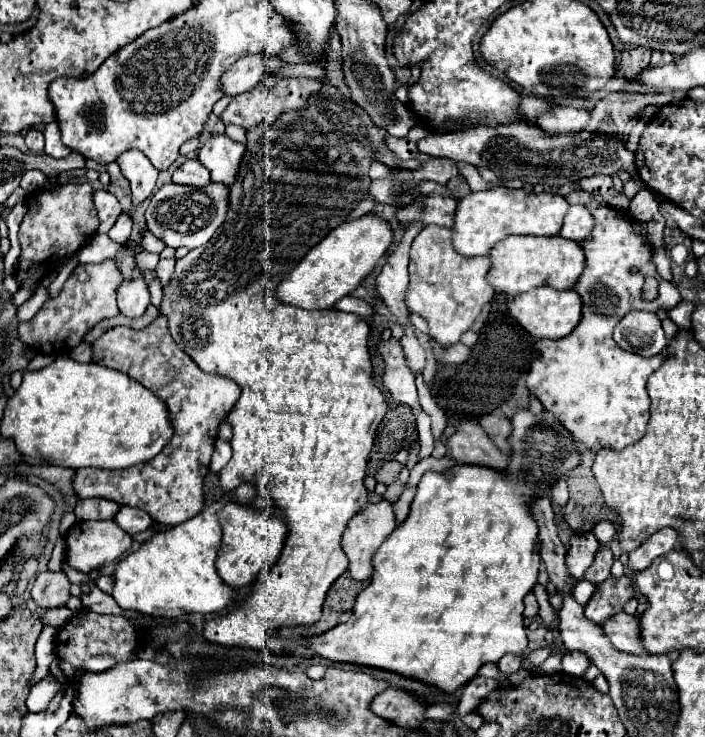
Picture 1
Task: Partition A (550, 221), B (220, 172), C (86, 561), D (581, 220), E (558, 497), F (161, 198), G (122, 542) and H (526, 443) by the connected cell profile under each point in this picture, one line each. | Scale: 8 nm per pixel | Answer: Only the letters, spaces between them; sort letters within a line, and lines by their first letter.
A
B
C G
D
E
F
H

